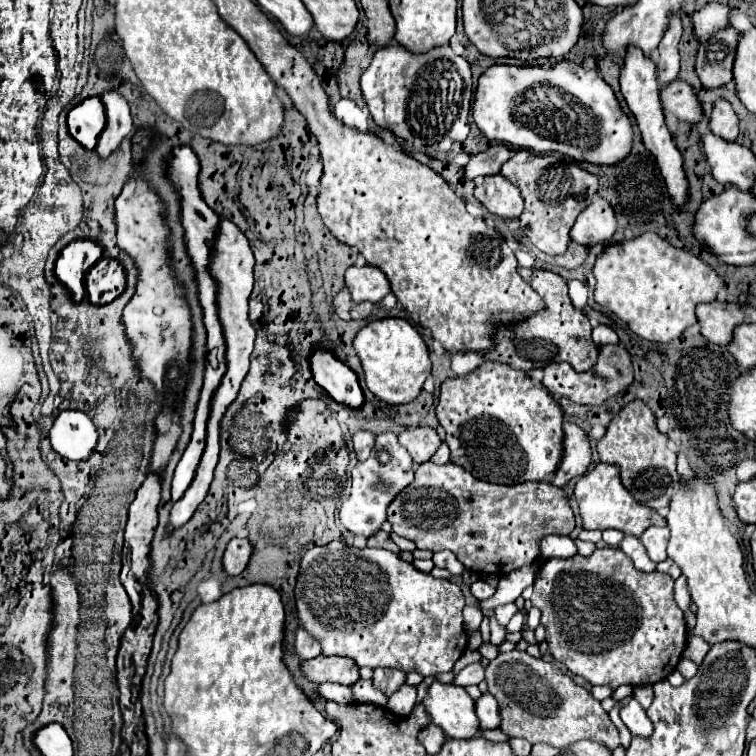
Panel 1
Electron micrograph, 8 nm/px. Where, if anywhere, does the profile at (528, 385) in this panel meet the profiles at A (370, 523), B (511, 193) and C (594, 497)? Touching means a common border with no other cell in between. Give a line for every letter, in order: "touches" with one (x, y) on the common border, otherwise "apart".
A: apart
B: apart
C: apart

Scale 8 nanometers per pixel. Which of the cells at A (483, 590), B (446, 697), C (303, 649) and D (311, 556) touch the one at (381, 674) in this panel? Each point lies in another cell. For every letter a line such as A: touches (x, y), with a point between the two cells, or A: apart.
A: apart
B: apart
C: apart
D: touches (391, 667)

